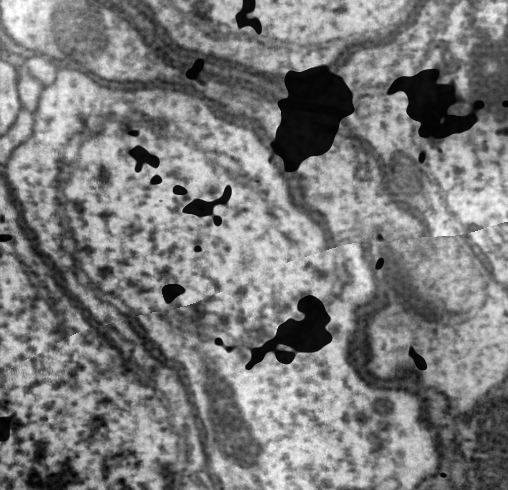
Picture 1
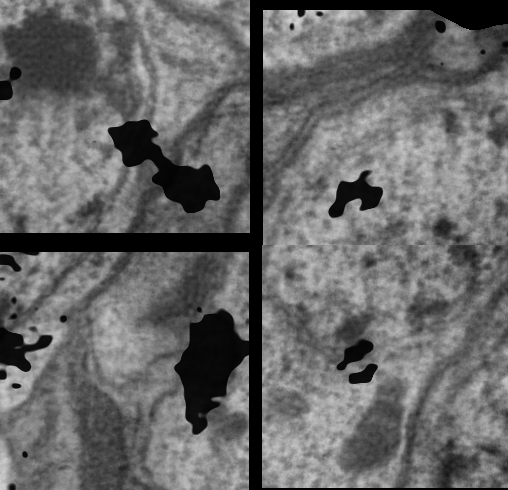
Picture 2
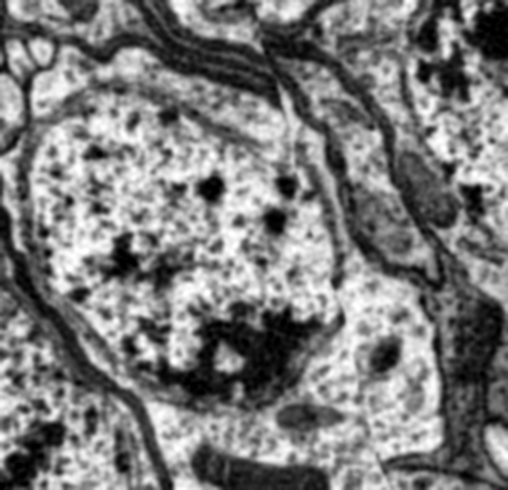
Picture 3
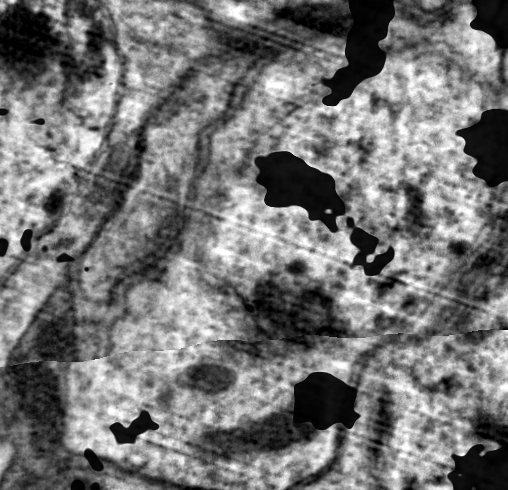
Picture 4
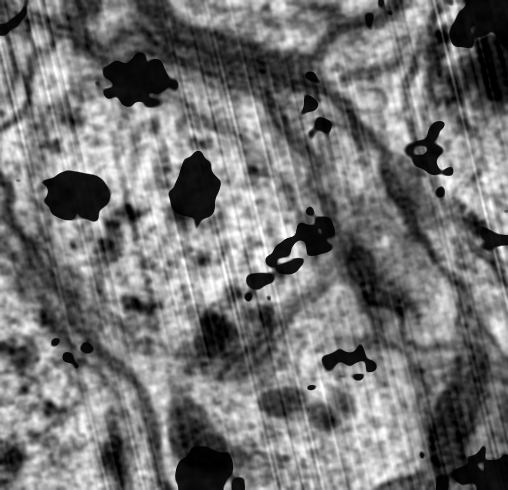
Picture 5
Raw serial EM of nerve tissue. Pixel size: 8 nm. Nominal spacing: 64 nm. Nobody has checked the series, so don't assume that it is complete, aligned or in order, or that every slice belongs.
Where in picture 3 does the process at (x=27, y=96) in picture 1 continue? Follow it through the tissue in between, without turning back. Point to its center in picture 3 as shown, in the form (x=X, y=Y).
(x=18, y=62)

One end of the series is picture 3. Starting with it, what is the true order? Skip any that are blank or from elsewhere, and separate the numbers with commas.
3, 4, 5, 2, 1

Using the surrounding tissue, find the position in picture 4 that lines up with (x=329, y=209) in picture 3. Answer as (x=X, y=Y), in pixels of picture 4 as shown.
(x=200, y=206)

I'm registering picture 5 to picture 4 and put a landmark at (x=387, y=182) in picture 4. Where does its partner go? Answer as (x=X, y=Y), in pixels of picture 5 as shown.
(x=141, y=206)

